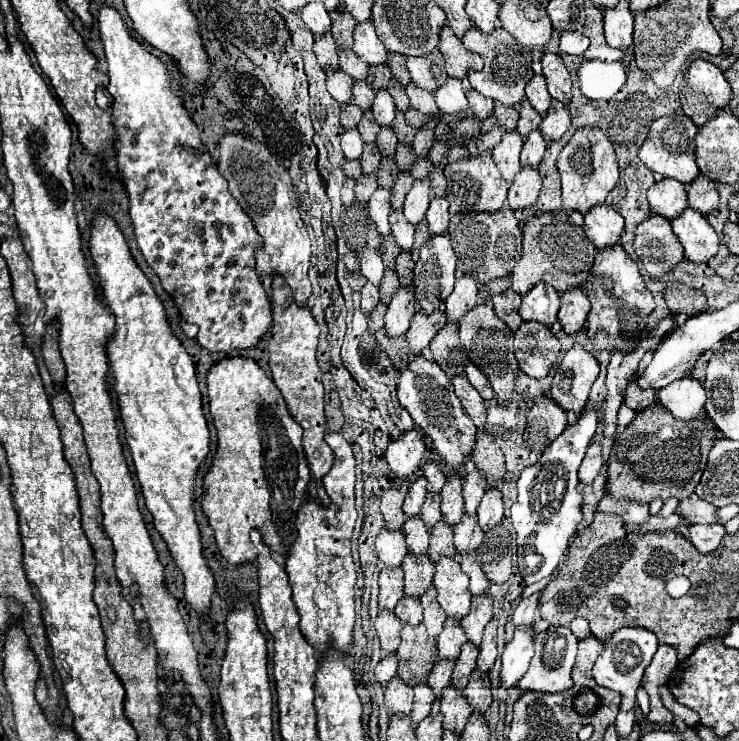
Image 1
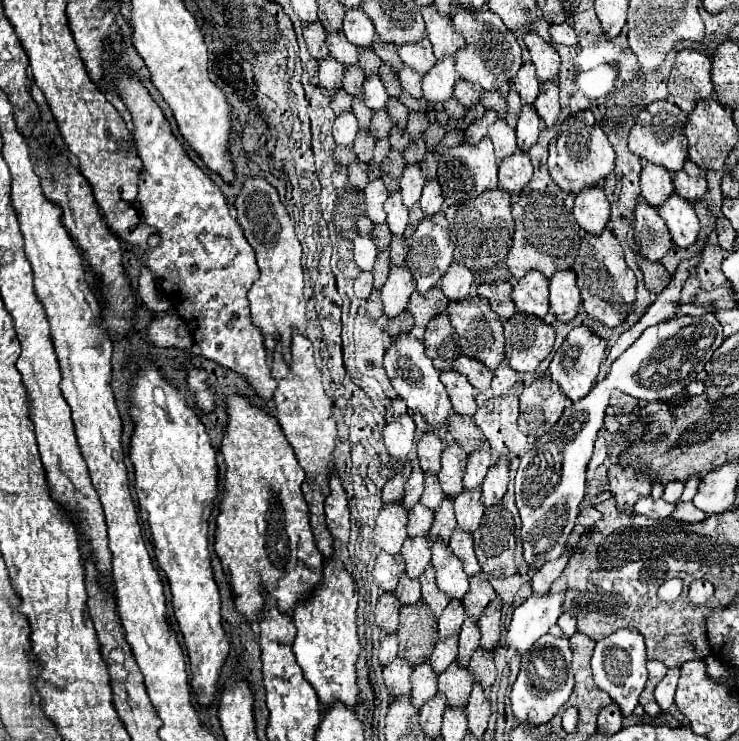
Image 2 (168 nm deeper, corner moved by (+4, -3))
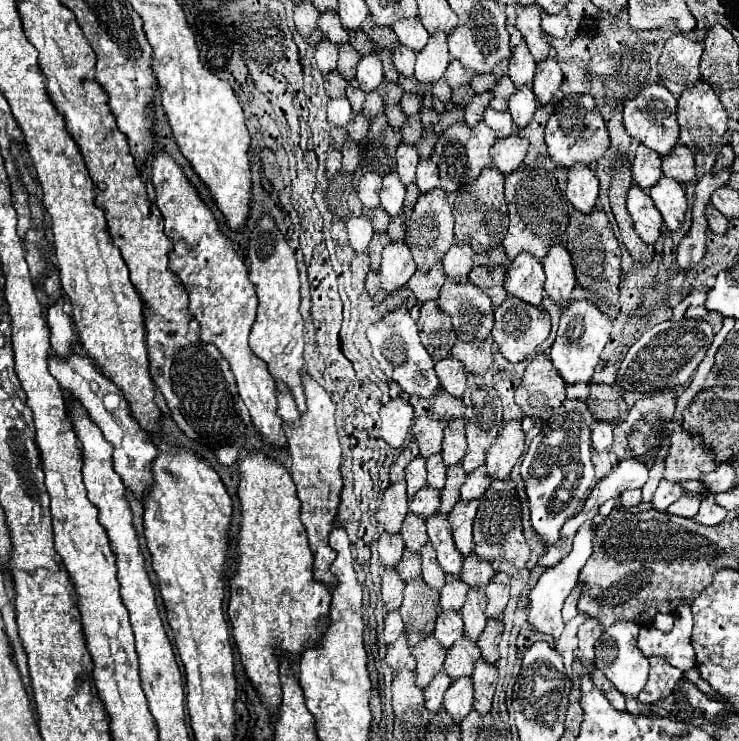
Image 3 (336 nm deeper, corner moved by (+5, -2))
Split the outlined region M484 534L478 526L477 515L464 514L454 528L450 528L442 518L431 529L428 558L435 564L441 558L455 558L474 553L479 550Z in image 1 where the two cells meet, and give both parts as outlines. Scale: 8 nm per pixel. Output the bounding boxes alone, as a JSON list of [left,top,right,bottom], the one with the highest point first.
[[453,515,485,557],[427,518,457,564]]

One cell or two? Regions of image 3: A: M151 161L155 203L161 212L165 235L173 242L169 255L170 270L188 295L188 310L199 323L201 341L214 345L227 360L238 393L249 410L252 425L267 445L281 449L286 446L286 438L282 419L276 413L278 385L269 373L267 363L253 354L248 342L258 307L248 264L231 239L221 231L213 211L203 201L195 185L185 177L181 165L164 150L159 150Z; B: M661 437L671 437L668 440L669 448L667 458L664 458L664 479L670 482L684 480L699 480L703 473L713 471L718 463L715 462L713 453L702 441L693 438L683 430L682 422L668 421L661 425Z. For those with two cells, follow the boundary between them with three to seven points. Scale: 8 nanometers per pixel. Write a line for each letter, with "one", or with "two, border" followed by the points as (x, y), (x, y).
A: one
B: one

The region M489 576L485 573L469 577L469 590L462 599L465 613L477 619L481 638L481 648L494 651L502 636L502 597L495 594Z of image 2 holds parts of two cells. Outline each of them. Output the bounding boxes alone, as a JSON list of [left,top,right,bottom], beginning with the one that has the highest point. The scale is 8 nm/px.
[[462,571,496,619],[477,595,502,651]]

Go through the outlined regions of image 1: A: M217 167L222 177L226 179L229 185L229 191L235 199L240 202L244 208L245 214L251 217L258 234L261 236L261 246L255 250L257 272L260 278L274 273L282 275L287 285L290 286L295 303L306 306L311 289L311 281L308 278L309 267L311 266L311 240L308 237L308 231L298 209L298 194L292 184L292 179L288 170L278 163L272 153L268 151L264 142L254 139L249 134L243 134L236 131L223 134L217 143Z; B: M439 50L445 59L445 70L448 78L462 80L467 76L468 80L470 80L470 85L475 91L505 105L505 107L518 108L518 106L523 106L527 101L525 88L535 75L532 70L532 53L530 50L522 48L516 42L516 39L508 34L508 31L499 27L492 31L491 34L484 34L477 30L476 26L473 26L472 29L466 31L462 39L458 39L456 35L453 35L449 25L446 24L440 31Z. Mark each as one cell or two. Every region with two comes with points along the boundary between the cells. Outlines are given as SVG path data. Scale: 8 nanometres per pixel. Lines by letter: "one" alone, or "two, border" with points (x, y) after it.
A: one
B: two, border (461, 39), (461, 43), (475, 52), (483, 63), (480, 70), (471, 69), (467, 75)

